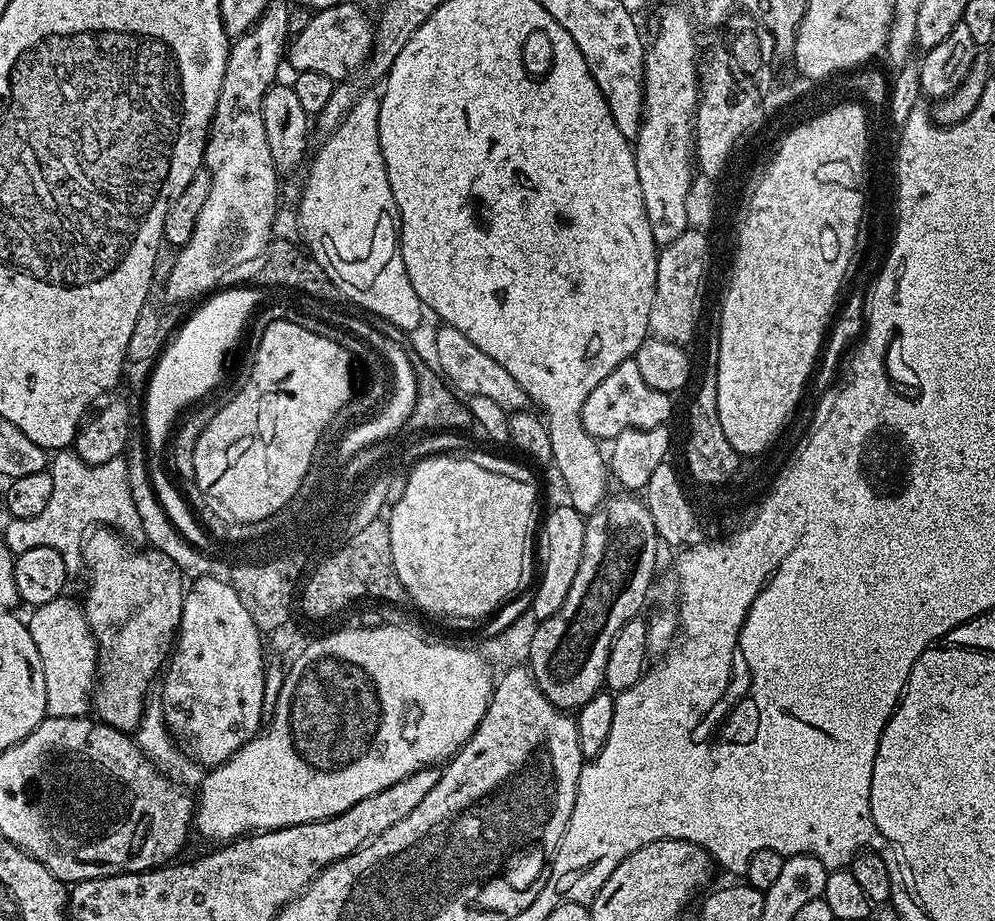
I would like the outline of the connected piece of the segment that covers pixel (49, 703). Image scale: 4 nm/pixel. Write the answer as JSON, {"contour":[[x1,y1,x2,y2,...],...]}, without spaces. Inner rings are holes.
{"contour":[[62,594,58,598,54,598,50,602,46,602,41,606,40,608,32,608,30,614,32,614,32,617,27,617,26,623,28,626,28,629,30,630,30,638,34,638,34,646,38,646,38,658,42,658,42,674,46,678,46,706,48,707,48,716,82,716,85,715,89,711,90,708,90,689,93,687,94,681,97,679,98,676,98,645,96,643,96,639,92,637,92,627,86,622,86,618,84,617,84,610,83,607,79,603,76,604,74,601,71,600,70,597,68,597,68,594]]}

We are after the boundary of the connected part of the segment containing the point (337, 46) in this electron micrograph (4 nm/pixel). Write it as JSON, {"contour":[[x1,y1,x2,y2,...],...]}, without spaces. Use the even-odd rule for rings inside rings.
{"contour":[[338,2,329,8,321,8,311,18,306,30,295,33,286,48,286,64,296,72,318,70,326,78,337,82,347,81,363,69,372,52,374,20,352,4]]}

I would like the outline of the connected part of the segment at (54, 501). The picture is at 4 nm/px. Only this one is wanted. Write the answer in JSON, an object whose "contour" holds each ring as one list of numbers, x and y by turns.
{"contour":[[60,450,51,457,50,471,54,487,42,514,25,520,9,519,2,532,2,539,14,554,34,550,34,546,50,546,50,550,62,554,68,573,76,574,82,568,82,549,89,530,107,526,128,538,141,535,134,494,130,494,128,461,124,456,101,464,87,464,78,458,76,451]]}

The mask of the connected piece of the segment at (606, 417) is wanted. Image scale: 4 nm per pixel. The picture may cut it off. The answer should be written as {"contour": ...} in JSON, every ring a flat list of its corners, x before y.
{"contour":[[633,358,619,364,614,371,606,374,606,378,602,378,602,382,598,382,598,386,594,386,594,390,590,390,590,398,586,398,580,411,580,427,584,428,586,434,593,436,597,442,611,442,618,434,622,434,622,430,659,428,669,423,667,420,672,416,672,400,673,397,669,393,659,392,646,386,642,374,638,374,638,362]]}

